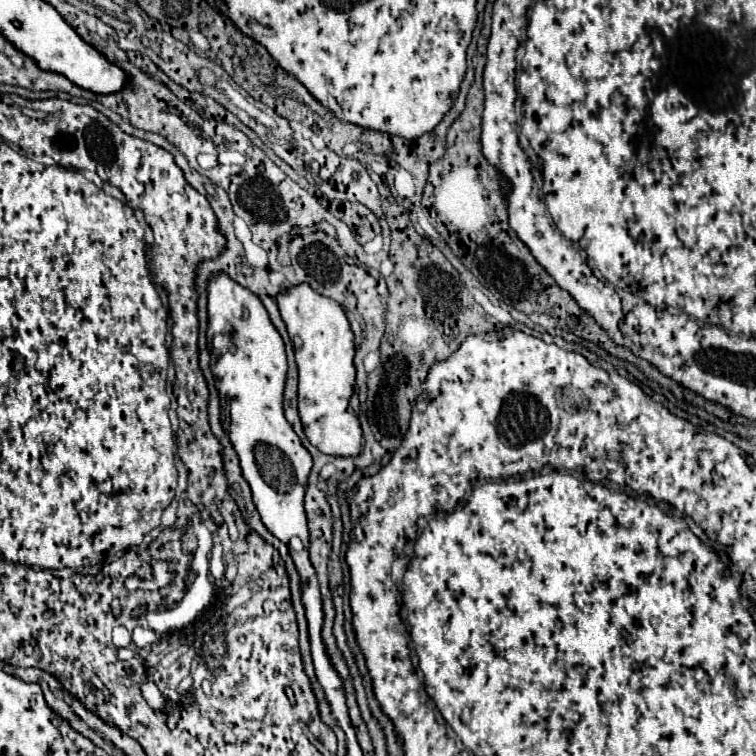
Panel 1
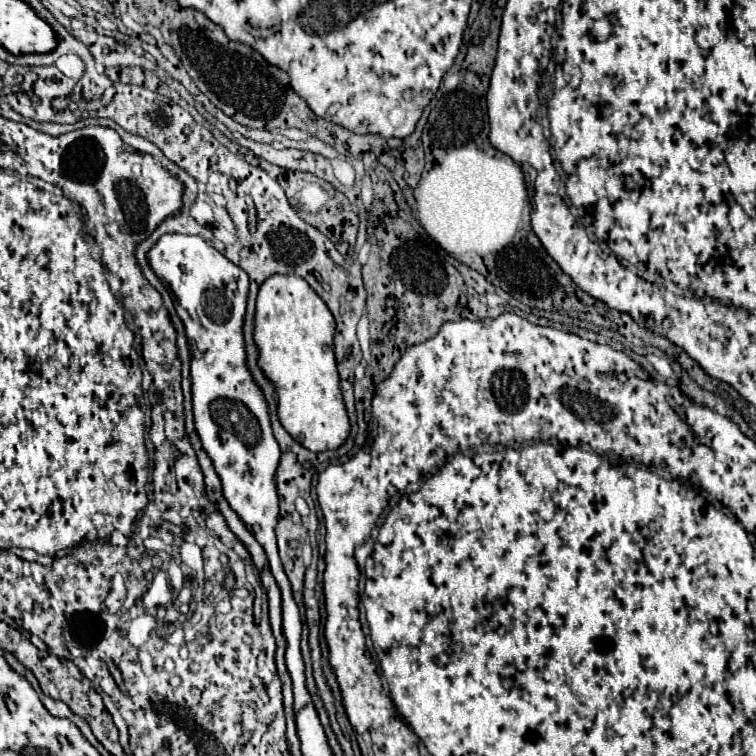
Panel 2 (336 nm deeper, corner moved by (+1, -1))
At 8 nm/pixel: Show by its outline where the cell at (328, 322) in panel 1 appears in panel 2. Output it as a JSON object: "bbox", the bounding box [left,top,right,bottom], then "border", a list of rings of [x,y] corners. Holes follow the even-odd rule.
{"bbox":[255,274,351,452],"border":[[[275,274],[263,282],[255,312],[259,366],[277,388],[277,412],[283,428],[311,452],[335,450],[351,432],[339,386],[333,336],[335,318],[331,310],[301,276]]]}

